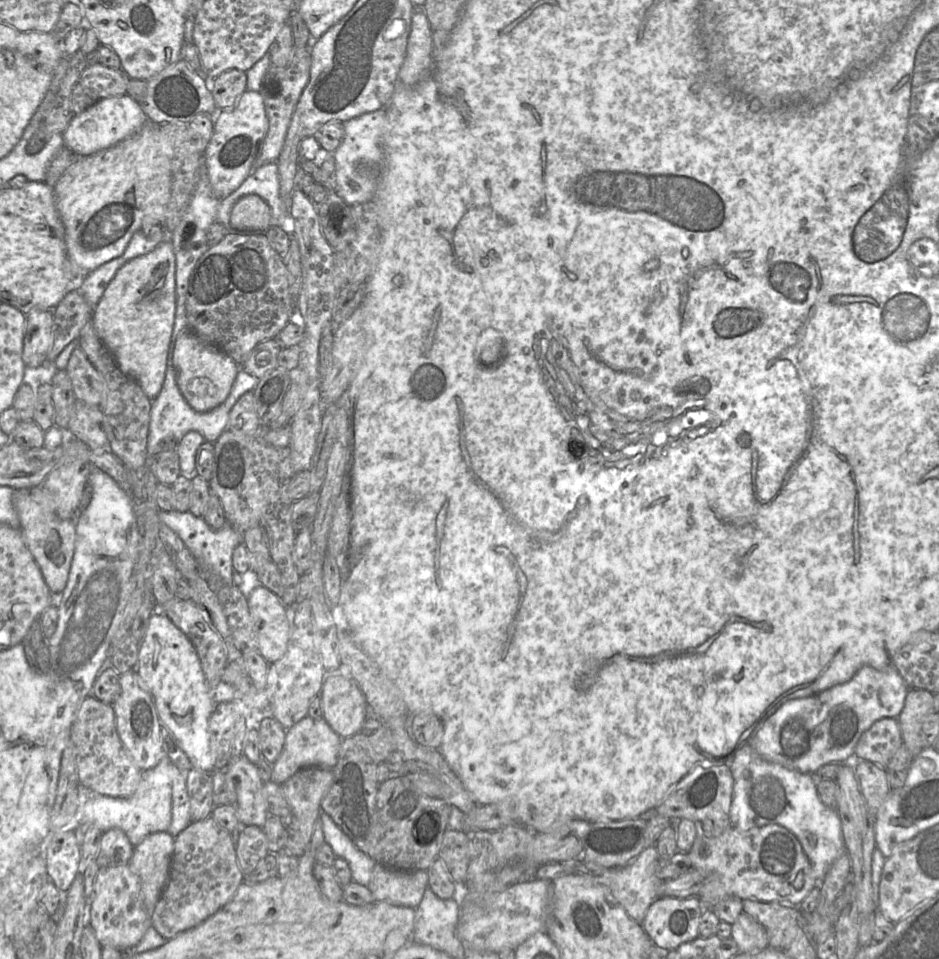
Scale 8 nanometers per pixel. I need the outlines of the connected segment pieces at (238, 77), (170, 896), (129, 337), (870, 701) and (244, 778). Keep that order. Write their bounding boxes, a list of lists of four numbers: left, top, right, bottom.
[[212,69,246,110],[150,816,243,940],[92,239,176,400],[748,665,908,774],[224,756,267,828]]

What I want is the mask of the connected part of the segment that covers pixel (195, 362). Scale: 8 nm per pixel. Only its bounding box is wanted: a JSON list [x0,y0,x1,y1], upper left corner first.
[173,328,240,413]

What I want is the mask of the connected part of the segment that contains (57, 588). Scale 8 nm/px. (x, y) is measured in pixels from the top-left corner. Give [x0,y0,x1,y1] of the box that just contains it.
[13,486,76,596]

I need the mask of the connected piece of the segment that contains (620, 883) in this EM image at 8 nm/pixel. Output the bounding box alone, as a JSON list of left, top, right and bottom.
[583,845,663,924]

